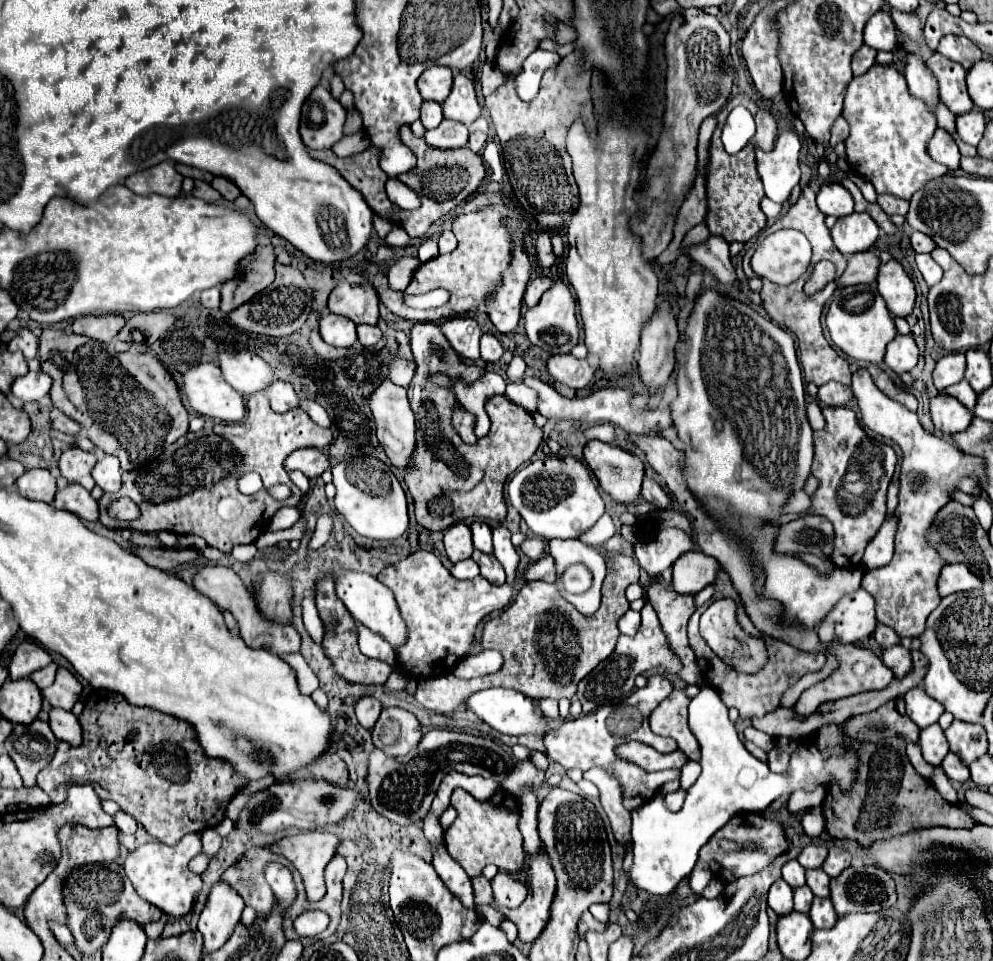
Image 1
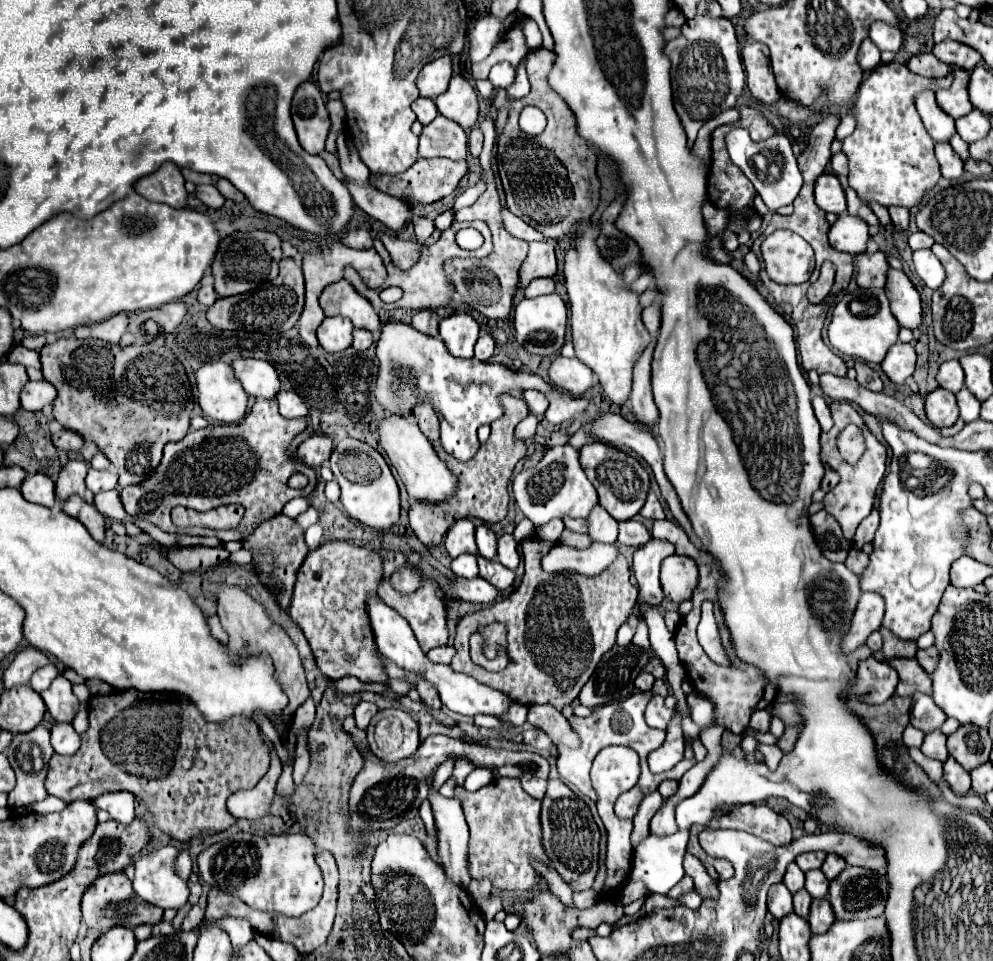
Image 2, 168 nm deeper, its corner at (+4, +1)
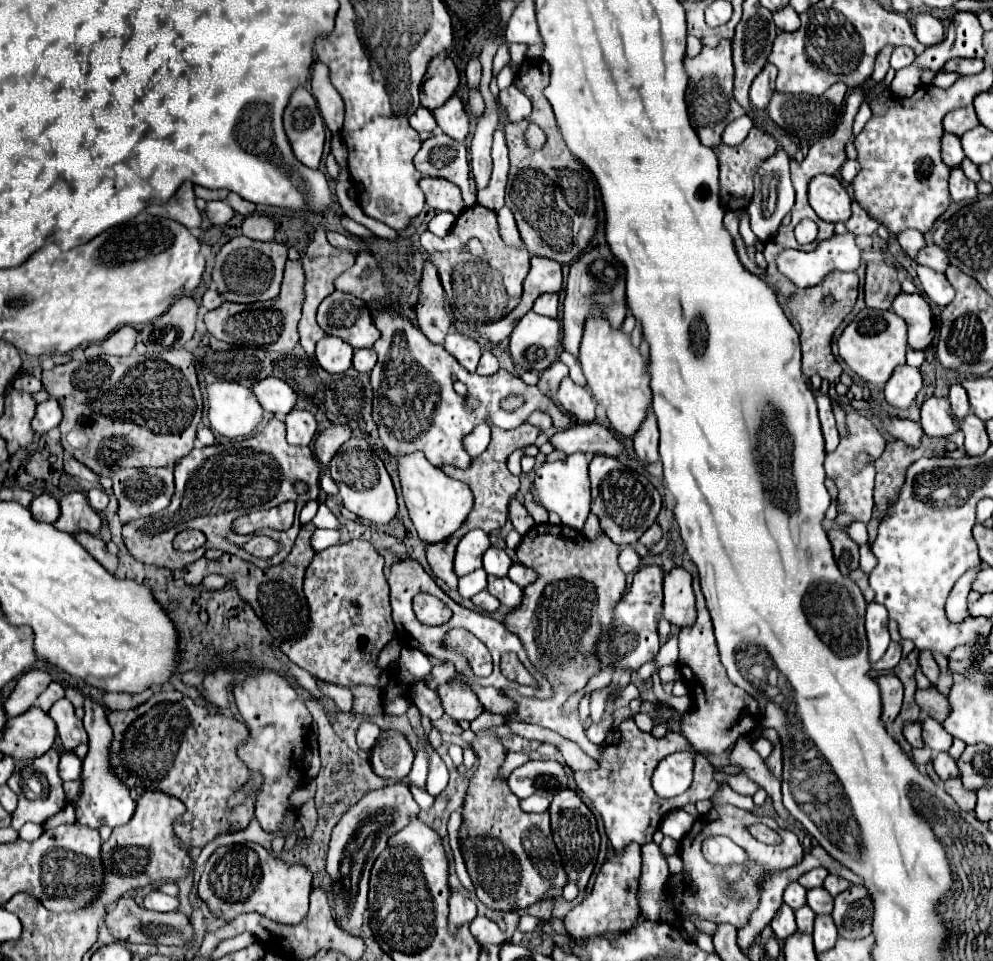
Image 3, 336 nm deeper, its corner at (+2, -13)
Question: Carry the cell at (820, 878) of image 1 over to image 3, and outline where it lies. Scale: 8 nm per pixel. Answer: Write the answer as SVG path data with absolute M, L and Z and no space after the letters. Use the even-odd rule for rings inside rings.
M812 888L808 890L808 906L816 914L830 914L832 912L832 896L826 894L826 888Z

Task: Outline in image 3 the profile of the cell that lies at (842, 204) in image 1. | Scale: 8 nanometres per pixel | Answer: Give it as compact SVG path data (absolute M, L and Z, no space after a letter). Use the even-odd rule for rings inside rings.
M814 176L808 186L810 206L818 214L818 218L826 222L846 222L850 218L850 196L846 188L834 176Z

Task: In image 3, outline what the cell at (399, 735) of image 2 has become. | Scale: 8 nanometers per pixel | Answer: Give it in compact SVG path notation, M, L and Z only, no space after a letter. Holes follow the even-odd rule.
M398 730L382 732L374 748L370 750L372 770L378 776L390 778L396 782L402 780L410 772L412 760L414 760L414 750L408 738Z

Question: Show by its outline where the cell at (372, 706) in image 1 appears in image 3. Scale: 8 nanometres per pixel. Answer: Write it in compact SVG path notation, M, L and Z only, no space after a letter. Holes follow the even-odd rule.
M370 720L362 722L362 724L360 724L360 728L358 728L358 732L356 732L358 746L360 746L362 750L370 752L370 750L372 750L372 746L374 746L374 742L378 740L378 734L380 734L380 728L378 728L374 722L370 722Z

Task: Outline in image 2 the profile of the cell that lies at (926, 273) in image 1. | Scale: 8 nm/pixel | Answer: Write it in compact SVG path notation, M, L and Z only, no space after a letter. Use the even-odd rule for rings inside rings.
M916 250L913 252L912 260L916 266L918 276L924 280L924 284L932 290L940 288L946 274L944 274L944 266L940 264L940 260L930 252L930 250Z

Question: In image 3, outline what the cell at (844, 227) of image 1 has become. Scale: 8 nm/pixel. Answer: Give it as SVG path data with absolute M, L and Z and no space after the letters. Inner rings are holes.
M834 234L830 240L820 242L816 250L812 252L800 252L800 250L784 250L782 254L778 254L776 258L776 266L780 270L782 276L786 276L794 286L798 288L810 288L816 286L818 282L822 282L822 278L826 274L830 274L832 270L842 270L842 272L854 272L860 266L860 248L856 244L856 236L854 234Z

